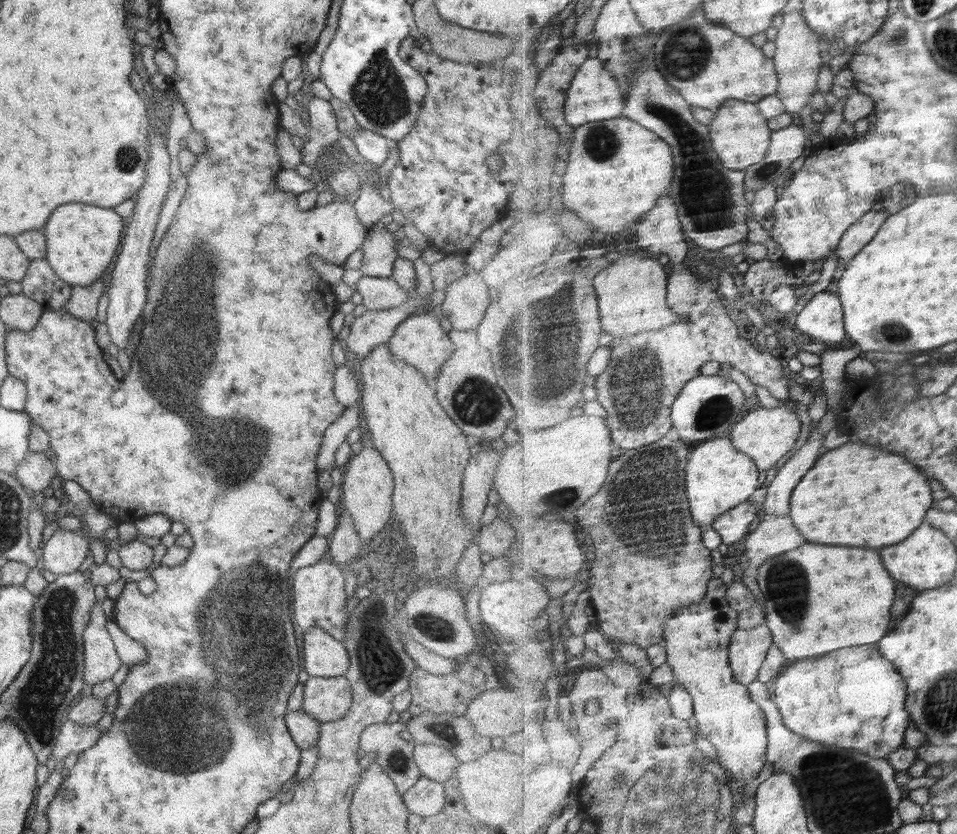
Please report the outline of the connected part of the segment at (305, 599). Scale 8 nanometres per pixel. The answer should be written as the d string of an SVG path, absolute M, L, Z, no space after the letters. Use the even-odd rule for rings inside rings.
M319 561L317 564L297 569L291 575L292 580L292 606L294 617L291 619L302 627L304 632L319 627L328 632L335 640L344 642L343 629L345 628L348 612L345 604L347 600L344 590L344 573L333 563Z

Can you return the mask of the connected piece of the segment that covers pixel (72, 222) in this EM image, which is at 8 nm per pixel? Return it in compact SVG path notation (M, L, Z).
M62 204L52 212L42 230L46 239L45 259L56 275L68 285L91 286L101 278L118 252L124 221L111 208L93 204Z

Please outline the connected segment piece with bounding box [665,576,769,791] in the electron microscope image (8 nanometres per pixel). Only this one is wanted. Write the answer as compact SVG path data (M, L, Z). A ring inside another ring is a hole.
M714 576L710 582L710 590L702 602L678 610L678 614L668 620L665 641L668 641L669 663L675 674L675 682L693 694L700 737L706 738L716 748L719 762L730 770L734 786L739 791L743 786L756 780L768 764L769 724L762 705L752 700L748 685L742 684L735 676L730 658L730 645L733 635L740 628L739 620L742 613L730 604L728 589L729 585L724 583L724 580Z

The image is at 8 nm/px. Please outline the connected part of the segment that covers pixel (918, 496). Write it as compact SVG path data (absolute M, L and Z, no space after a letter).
M846 444L828 452L802 480L794 492L791 514L812 542L884 548L910 538L934 502L930 480L904 456L870 444Z

